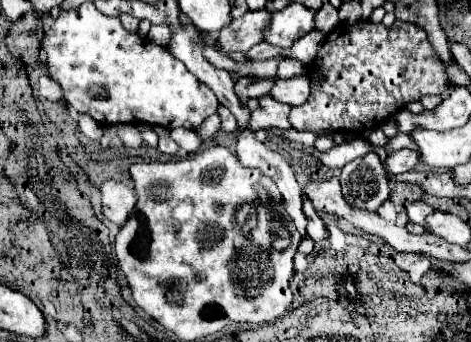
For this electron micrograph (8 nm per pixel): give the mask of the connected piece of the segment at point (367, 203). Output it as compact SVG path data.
M374 151L342 167L340 183L346 201L352 207L366 211L376 211L390 195L388 177L378 153Z

